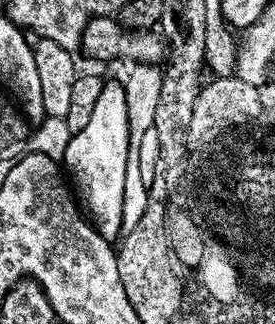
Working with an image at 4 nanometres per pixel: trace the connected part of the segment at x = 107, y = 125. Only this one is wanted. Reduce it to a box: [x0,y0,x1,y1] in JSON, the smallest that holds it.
[62,81,128,241]

